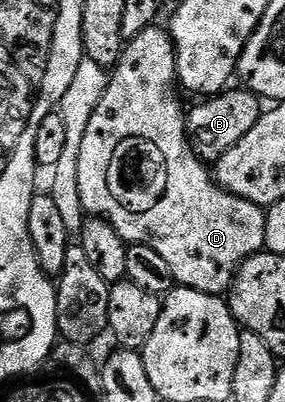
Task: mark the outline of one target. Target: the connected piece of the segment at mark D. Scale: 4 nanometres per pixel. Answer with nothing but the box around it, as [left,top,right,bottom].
[77,25,267,297]

